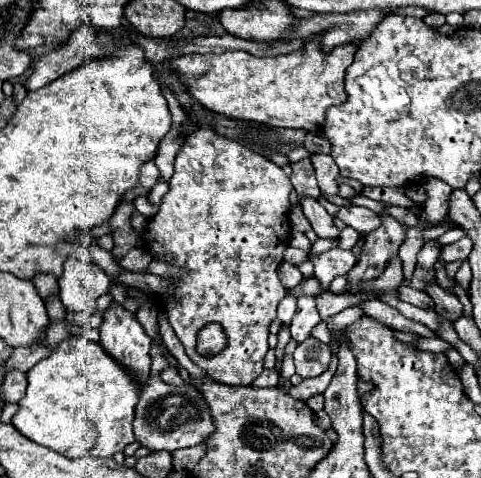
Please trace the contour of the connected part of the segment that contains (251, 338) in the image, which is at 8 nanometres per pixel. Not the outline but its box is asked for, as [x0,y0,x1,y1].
[142,126,294,386]

